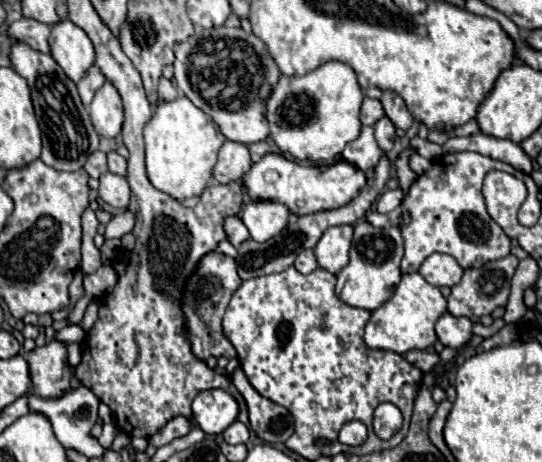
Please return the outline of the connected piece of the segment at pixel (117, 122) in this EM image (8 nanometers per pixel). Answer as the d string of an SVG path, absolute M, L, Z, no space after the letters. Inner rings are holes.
M106 82L96 94L90 104L90 118L96 132L104 138L114 138L122 130L124 122L124 108L118 90Z

